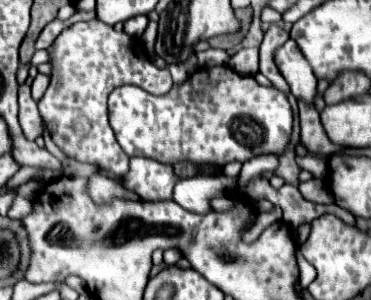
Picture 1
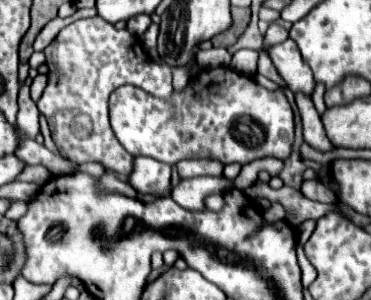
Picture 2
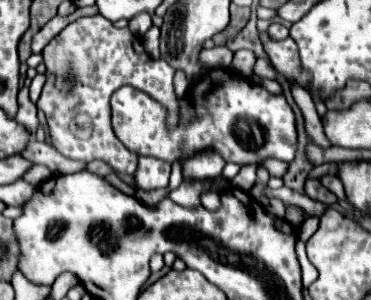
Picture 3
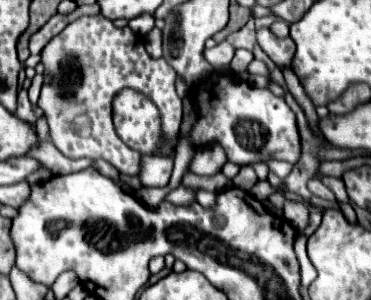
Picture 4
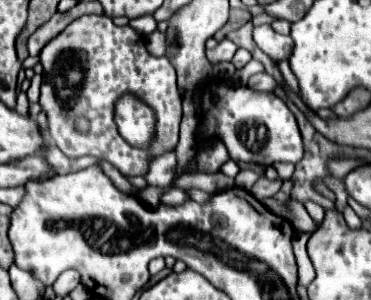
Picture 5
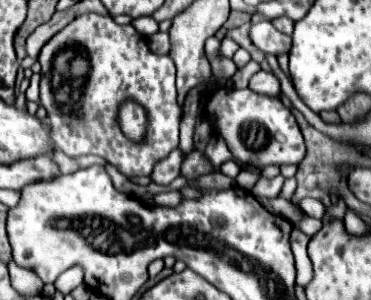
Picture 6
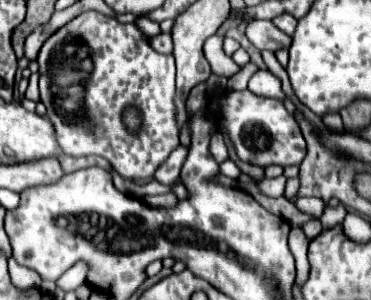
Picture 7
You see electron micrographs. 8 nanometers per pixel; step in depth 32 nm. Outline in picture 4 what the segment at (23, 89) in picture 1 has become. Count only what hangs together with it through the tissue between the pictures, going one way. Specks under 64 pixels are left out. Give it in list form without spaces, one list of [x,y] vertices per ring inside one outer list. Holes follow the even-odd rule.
[[[20,90],[20,92],[18,92],[18,108],[16,108],[16,114],[22,116],[22,120],[28,120],[30,124],[36,122],[36,116],[34,116],[34,112],[32,112],[32,104],[30,104],[30,100],[28,100],[26,90]]]

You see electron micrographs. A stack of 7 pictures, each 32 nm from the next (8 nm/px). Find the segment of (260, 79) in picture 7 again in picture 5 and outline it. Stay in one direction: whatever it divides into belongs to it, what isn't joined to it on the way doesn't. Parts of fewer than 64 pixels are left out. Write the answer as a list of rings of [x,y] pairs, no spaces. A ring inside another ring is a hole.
[[[260,72],[260,74],[254,74],[250,80],[248,80],[248,86],[252,88],[252,90],[258,90],[258,92],[276,92],[276,88],[278,88],[278,82],[270,76],[270,74],[266,74],[266,72]]]

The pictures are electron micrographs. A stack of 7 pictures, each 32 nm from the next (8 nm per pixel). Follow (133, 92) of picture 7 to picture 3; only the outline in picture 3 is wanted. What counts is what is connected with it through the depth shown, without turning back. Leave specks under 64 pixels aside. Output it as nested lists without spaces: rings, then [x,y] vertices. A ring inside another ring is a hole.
[[[96,14],[90,18],[78,18],[76,22],[68,24],[60,36],[56,36],[44,50],[44,64],[46,64],[46,84],[42,88],[40,100],[36,102],[36,106],[44,112],[48,128],[50,128],[50,136],[52,136],[52,144],[54,148],[72,158],[72,160],[104,160],[108,162],[118,174],[134,174],[136,172],[136,164],[138,164],[138,154],[128,150],[114,134],[112,130],[112,122],[110,122],[110,96],[122,88],[122,86],[132,86],[136,90],[146,92],[150,98],[154,98],[156,102],[162,104],[162,108],[166,110],[166,122],[168,128],[176,128],[178,120],[180,120],[180,100],[174,92],[174,70],[170,64],[166,64],[162,58],[160,60],[152,60],[144,46],[142,40],[138,36],[134,36],[130,32],[130,28],[116,28],[110,20],[104,20],[104,16]]]

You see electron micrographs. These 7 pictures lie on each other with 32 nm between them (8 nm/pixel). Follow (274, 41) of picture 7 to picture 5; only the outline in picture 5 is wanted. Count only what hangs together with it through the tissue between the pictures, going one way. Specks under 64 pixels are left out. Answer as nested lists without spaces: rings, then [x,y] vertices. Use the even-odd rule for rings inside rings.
[[[270,24],[254,26],[252,36],[254,36],[256,46],[262,52],[266,52],[270,58],[274,58],[276,62],[282,60],[282,58],[288,58],[290,52],[292,52],[292,38],[278,34]]]

